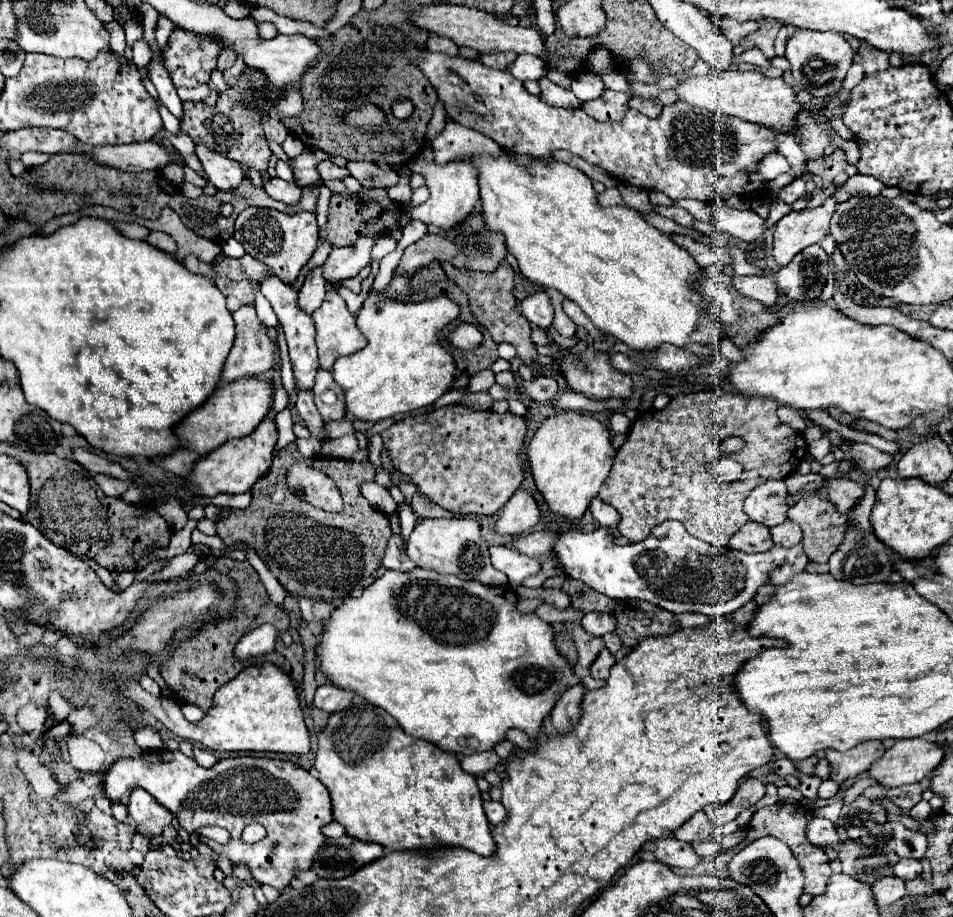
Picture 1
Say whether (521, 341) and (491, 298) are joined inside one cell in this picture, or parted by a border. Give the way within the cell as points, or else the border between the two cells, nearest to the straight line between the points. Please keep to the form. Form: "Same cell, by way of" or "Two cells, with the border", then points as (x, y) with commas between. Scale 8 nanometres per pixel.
Same cell, by way of (504, 313), (487, 301)

